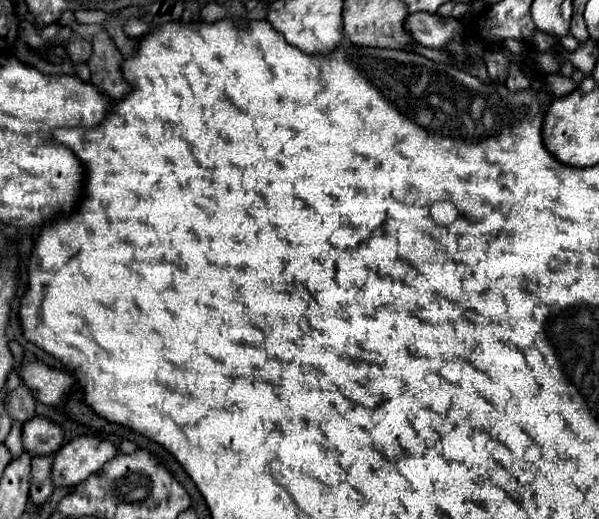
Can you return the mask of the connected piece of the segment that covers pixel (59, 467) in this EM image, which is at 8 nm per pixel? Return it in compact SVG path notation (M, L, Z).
M90 435L76 437L60 447L52 461L54 487L72 487L82 483L92 473L116 455L116 447L110 441L102 441Z

